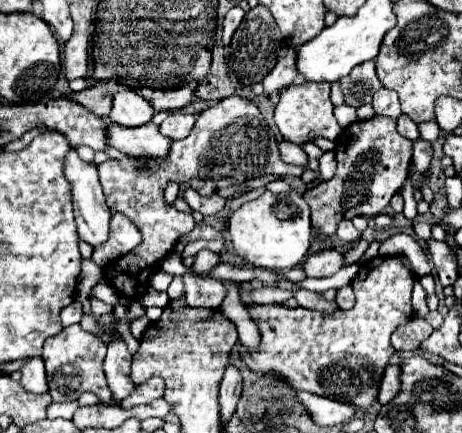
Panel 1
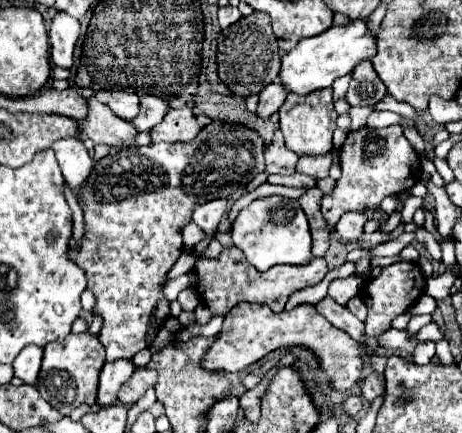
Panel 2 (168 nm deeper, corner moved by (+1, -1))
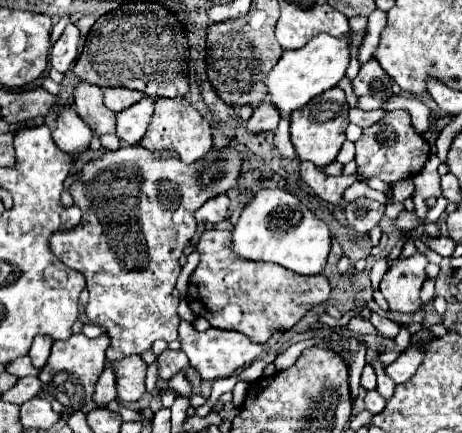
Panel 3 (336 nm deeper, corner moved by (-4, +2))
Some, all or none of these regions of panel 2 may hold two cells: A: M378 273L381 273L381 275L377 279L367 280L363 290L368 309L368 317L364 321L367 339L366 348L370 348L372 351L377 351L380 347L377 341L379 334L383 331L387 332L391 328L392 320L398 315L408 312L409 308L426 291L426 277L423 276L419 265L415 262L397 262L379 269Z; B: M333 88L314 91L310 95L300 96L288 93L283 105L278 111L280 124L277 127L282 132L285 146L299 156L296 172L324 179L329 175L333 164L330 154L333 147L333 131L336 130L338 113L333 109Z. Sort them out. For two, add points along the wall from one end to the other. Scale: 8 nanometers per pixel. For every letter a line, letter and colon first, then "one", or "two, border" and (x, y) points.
A: one
B: two, border (329, 153), (326, 152), (315, 156), (301, 155), (299, 157)

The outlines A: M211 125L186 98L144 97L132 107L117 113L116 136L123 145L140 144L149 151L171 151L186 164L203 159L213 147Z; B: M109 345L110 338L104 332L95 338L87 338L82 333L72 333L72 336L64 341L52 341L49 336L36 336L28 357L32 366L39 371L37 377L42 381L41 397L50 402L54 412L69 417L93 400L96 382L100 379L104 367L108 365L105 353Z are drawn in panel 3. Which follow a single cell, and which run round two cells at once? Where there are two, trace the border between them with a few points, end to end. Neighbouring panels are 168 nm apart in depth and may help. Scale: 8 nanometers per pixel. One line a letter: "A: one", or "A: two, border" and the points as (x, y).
A: two, border (155, 99), (147, 129), (139, 143)
B: two, border (53, 341), (50, 353), (40, 371)

